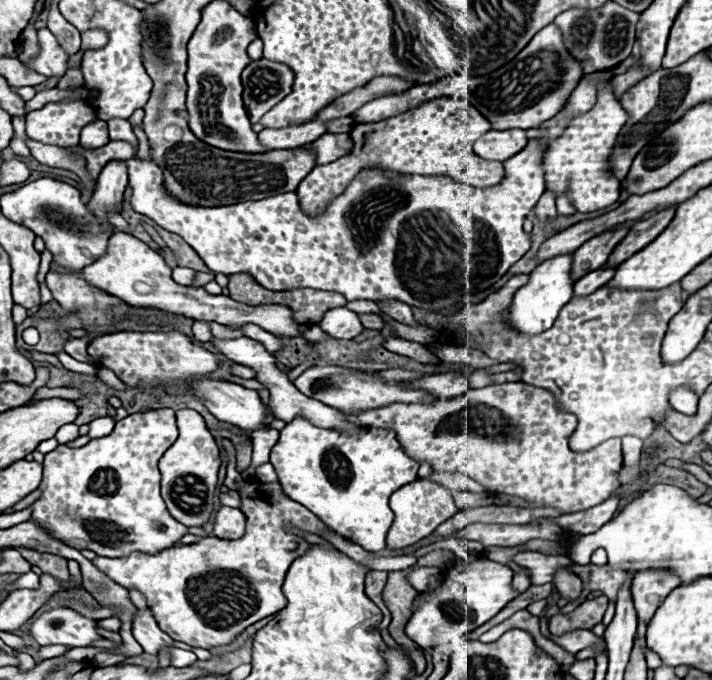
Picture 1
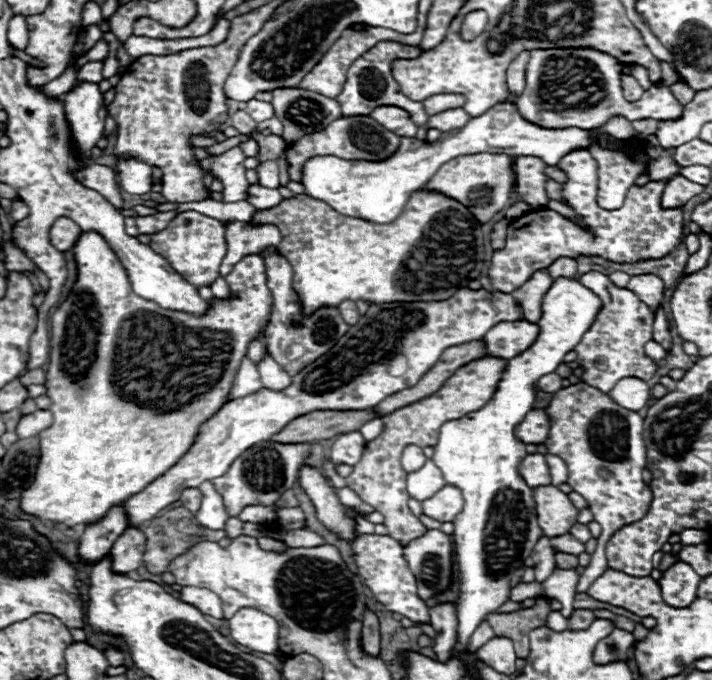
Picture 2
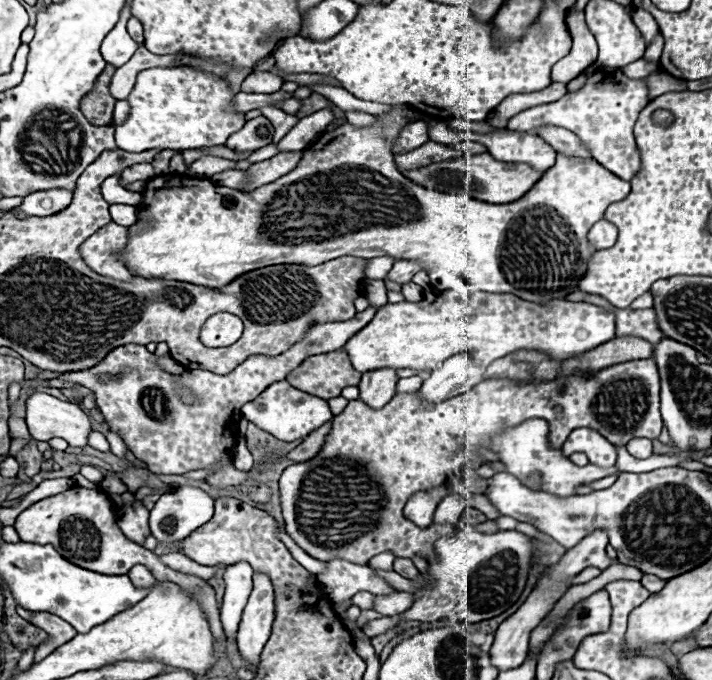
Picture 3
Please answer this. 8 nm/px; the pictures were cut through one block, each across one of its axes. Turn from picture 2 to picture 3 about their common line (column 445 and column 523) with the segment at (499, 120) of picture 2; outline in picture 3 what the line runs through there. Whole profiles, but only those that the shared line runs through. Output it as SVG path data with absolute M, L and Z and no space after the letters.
M492 132L492 134L472 134L472 140L482 142L488 152L502 162L522 162L538 172L546 172L554 166L556 150L550 148L540 136L530 132Z

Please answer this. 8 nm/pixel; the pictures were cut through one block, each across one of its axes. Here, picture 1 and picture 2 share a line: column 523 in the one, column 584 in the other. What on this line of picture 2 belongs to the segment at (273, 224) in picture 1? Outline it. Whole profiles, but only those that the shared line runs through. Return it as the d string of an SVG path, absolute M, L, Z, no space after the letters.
M574 150L566 154L558 162L558 166L568 172L568 182L562 190L562 198L566 200L566 204L570 204L576 216L582 218L582 222L590 228L590 232L550 208L532 210L512 220L508 226L504 250L496 250L492 254L488 278L494 290L510 294L516 288L520 288L534 272L548 268L558 258L600 256L604 260L620 262L620 264L640 262L640 260L650 260L650 258L664 258L682 242L682 230L684 230L682 210L662 208L662 194L664 194L666 180L660 180L658 184L650 182L644 186L632 186L630 192L626 194L624 208L604 210L596 204L598 164L594 162L588 150Z

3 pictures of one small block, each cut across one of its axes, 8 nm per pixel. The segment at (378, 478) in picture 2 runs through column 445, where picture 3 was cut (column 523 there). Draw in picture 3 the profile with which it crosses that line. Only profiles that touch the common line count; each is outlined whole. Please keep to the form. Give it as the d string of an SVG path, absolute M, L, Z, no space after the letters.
M646 358L646 360L614 364L594 376L550 380L538 384L484 380L472 390L454 396L442 404L422 404L416 392L396 394L382 410L372 410L360 400L350 400L348 406L338 416L334 416L332 430L326 436L322 450L306 462L288 466L280 476L280 500L282 500L286 532L310 556L324 562L340 558L364 566L372 556L382 552L392 552L398 558L422 556L426 560L434 560L436 558L434 542L454 534L460 526L458 524L456 526L430 524L428 528L416 526L402 514L402 508L410 496L414 496L420 490L432 490L447 482L453 483L453 478L462 478L465 466L480 468L480 464L483 464L492 466L498 472L504 472L505 466L501 462L488 462L490 460L485 453L493 453L491 445L494 437L490 436L500 434L508 428L516 428L522 422L534 418L542 418L548 422L550 448L562 448L570 432L582 426L598 430L606 440L610 440L616 446L628 444L632 438L654 440L662 432L662 418L658 414L656 404L652 402L658 388L660 388L658 368L652 358Z

